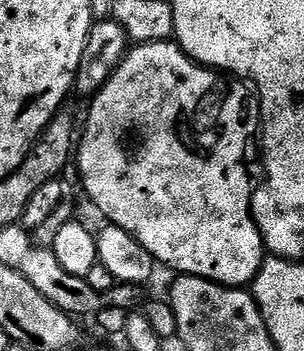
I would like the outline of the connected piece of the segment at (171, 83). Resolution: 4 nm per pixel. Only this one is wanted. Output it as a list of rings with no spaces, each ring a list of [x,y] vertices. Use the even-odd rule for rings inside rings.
[[[167,40],[154,41],[152,43],[137,43],[125,55],[124,60],[116,67],[116,72],[110,79],[100,87],[99,92],[91,97],[92,109],[88,112],[88,121],[84,124],[84,137],[78,140],[78,160],[80,156],[80,176],[84,179],[84,188],[88,191],[88,200],[96,204],[101,217],[106,218],[115,227],[126,230],[131,236],[135,236],[138,243],[151,254],[153,261],[157,265],[165,264],[168,268],[173,268],[173,273],[185,276],[197,276],[203,280],[213,280],[216,284],[225,284],[227,288],[238,288],[251,285],[260,272],[260,267],[266,259],[266,249],[264,239],[258,230],[256,220],[252,216],[252,193],[254,183],[248,178],[248,168],[244,165],[244,155],[248,152],[248,143],[252,140],[252,135],[257,135],[261,127],[260,101],[254,95],[253,89],[249,87],[243,79],[229,78],[219,71],[205,68],[203,64],[191,60],[180,45]],[[130,122],[144,122],[148,126],[148,144],[144,152],[138,156],[138,160],[128,160],[124,152],[118,148],[118,128],[120,124],[130,124]]]

